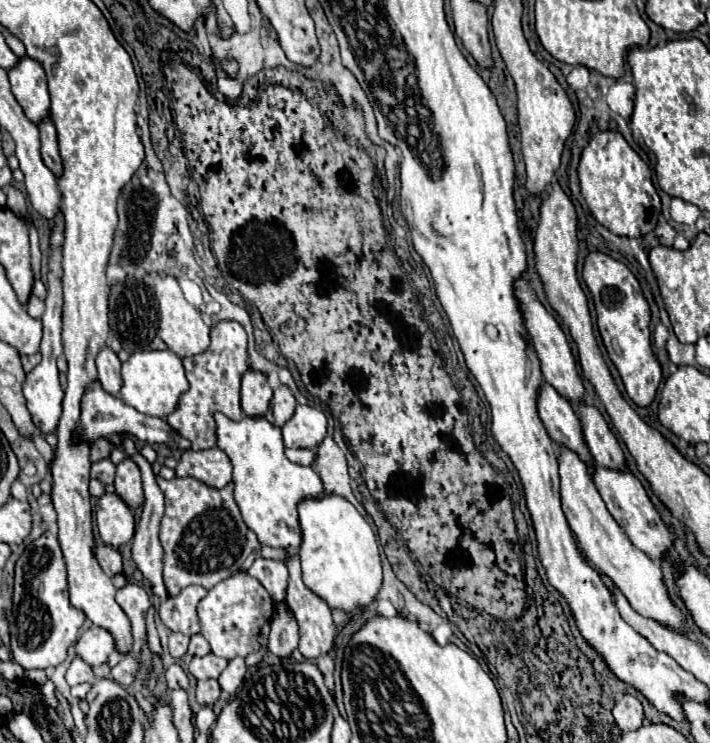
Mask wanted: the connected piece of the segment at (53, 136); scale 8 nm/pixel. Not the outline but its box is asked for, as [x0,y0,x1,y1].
[39,120,61,174]

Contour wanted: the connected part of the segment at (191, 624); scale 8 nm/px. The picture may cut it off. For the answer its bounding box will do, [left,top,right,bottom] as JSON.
[159,586,207,636]

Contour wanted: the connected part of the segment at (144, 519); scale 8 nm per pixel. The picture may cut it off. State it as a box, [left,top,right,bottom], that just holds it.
[123,440,169,600]

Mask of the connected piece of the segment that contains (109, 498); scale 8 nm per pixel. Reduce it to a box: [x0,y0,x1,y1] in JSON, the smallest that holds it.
[95,494,135,548]

